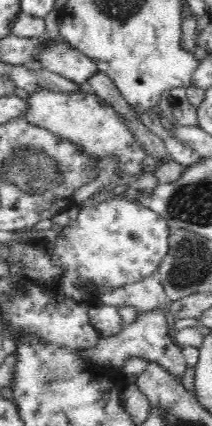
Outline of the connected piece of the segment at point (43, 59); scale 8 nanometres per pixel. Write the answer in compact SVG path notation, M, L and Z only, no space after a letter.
M64 39L44 40L36 62L42 68L76 83L86 83L98 73L98 66Z

